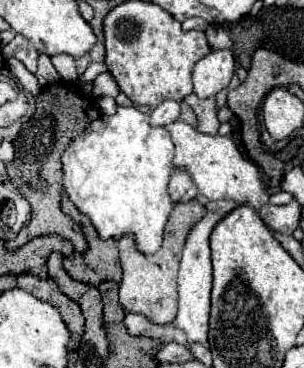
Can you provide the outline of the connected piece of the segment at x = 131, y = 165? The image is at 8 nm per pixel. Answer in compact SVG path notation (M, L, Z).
M117 106L117 112L115 112L115 114L111 114L111 116L99 116L97 120L93 120L93 122L81 132L81 136L77 136L77 138L71 142L71 146L63 152L61 162L63 162L63 188L67 190L71 202L73 202L83 214L87 214L87 216L91 218L93 226L97 228L97 232L99 232L99 236L101 236L103 240L107 240L107 238L121 238L121 236L125 236L125 234L135 234L135 242L137 242L137 248L139 248L141 252L145 252L145 254L157 252L157 248L159 248L161 242L163 242L165 222L167 222L167 218L169 218L169 214L171 214L171 210L173 210L173 200L169 198L169 192L167 192L169 176L171 176L171 170L173 170L173 142L171 142L171 136L169 136L169 132L167 132L165 128L153 128L151 122L149 122L149 114L141 112L141 110L135 108L135 106Z

